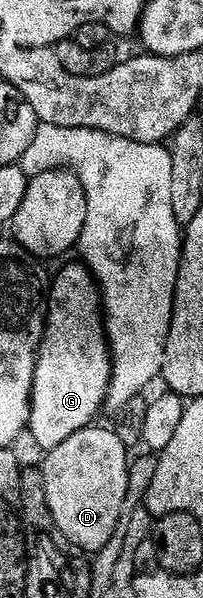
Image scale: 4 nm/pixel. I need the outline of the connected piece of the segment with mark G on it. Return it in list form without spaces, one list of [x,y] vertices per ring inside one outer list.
[[[83,263],[68,265],[56,278],[51,278],[46,293],[46,320],[44,338],[40,340],[40,350],[36,356],[34,387],[32,388],[32,410],[28,420],[27,432],[32,433],[41,451],[66,443],[70,435],[89,428],[92,421],[105,408],[108,388],[112,378],[112,352],[108,346],[106,318],[102,308],[100,286],[95,277]]]

